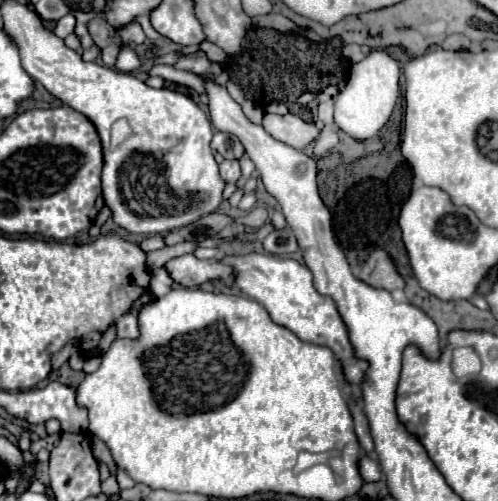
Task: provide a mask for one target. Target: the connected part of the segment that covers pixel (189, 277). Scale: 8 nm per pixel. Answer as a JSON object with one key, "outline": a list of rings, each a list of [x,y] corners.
{"outline":[[[192,254],[172,258],[164,264],[164,268],[176,284],[186,286],[186,288],[200,286],[200,284],[210,282],[210,280],[222,280],[228,286],[232,284],[230,268],[216,264],[216,260],[198,260]]]}

